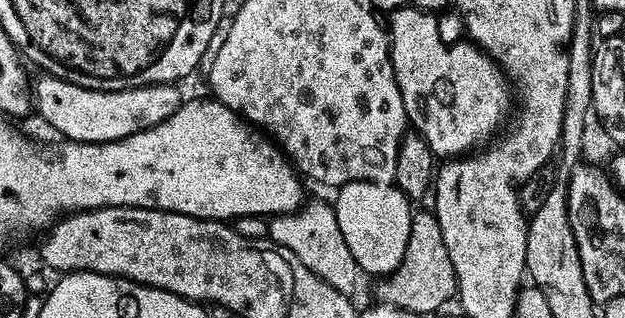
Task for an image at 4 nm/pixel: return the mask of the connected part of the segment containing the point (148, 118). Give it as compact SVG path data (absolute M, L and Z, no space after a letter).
M48 74L40 77L42 80L35 84L35 112L41 115L55 131L58 137L75 144L110 144L131 138L140 132L151 130L163 122L170 120L181 109L183 97L181 88L171 84L152 84L146 88L132 88L122 92L96 92L83 86L75 86L71 82L63 82Z

